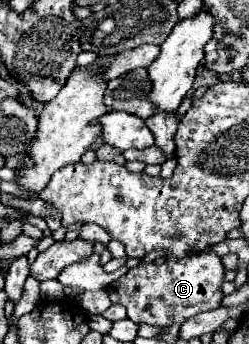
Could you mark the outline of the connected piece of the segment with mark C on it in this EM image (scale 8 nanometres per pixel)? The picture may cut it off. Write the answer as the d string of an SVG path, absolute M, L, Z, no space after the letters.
M198 253L182 259L168 259L162 265L156 263L140 263L138 267L130 269L124 277L114 281L108 287L108 295L112 303L120 303L126 307L128 317L134 323L146 325L176 325L184 323L186 319L220 307L222 301L222 285L224 281L224 267L216 253Z

